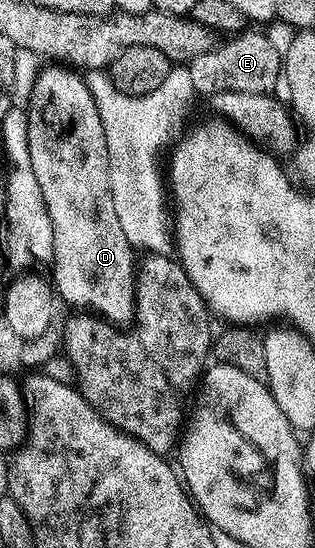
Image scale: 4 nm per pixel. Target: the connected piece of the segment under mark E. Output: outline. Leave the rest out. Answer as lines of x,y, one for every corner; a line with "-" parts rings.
251,31
237,32
227,38
228,42
217,44
216,48
206,51
206,55
198,55
192,61
187,62
190,71
190,79
194,82
197,94
213,95
222,92
273,92
276,84
282,81
282,53
276,45
264,33
250,33

